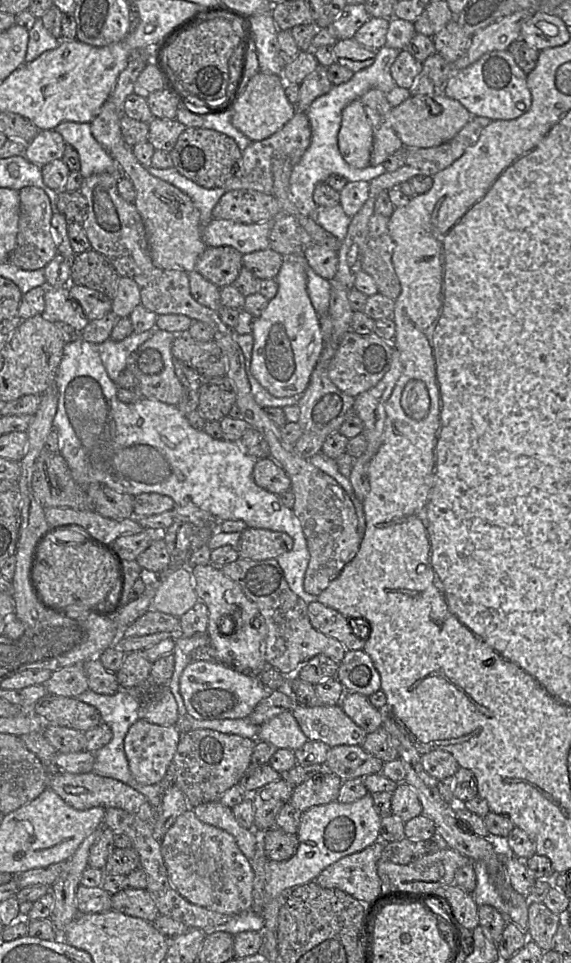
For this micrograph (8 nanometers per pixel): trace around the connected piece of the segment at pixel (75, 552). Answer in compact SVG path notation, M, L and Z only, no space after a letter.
M74 525L51 529L62 532L61 542L53 542L49 539L41 542L30 574L32 587L38 598L47 606L62 611L64 616L72 619L97 613L113 605L117 599L119 586L113 589L117 579L117 563L112 554L102 546L89 541L90 535L84 529Z

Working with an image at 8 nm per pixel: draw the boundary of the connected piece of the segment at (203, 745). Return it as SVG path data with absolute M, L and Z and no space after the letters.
M208 729L181 733L177 750L166 772L170 787L180 789L191 807L218 802L229 788L239 783L251 765L256 742L257 740Z

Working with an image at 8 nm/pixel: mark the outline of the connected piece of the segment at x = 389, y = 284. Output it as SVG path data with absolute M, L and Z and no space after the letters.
M389 234L369 238L362 259L362 271L373 278L378 293L392 300L401 293L401 284L392 262L394 249L395 243Z

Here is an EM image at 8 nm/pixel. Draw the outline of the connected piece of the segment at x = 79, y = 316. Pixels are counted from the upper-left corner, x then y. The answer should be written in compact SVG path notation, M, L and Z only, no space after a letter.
M48 286L44 299L45 310L41 316L50 322L64 322L78 332L89 323L79 303L70 296L67 286Z

